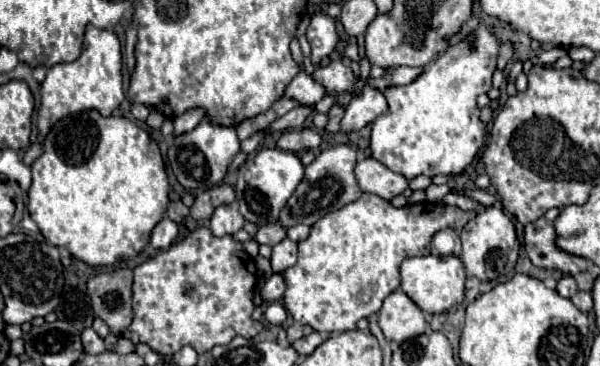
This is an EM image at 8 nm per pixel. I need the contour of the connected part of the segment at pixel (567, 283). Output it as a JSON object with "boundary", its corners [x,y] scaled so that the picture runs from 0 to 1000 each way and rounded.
{"boundary":[[[938,751],[938,757],[932,762],[932,773],[928,773],[928,801],[935,801],[938,811],[955,811],[962,795],[965,795],[965,790],[962,790],[962,773],[958,773],[958,762],[955,762],[952,751]]]}

